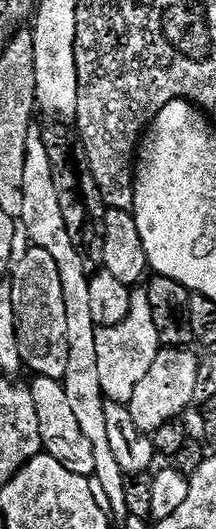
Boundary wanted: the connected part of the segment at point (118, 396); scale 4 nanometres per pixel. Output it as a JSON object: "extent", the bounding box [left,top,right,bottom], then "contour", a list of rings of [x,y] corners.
{"extent":[96,292,162,406],"contour":[[[133,292],[129,299],[129,311],[126,319],[109,329],[97,328],[96,350],[98,351],[98,383],[105,398],[122,406],[127,406],[129,399],[142,383],[146,371],[154,367],[154,359],[159,355],[162,346],[158,330],[154,323],[154,311],[151,309],[147,292]]]}

